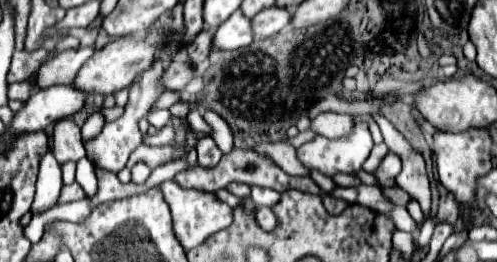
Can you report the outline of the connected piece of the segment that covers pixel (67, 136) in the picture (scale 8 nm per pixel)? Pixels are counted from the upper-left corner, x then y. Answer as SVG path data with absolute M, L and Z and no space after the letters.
M71 119L55 123L51 149L60 165L71 160L77 162L87 155L81 145L81 129Z

